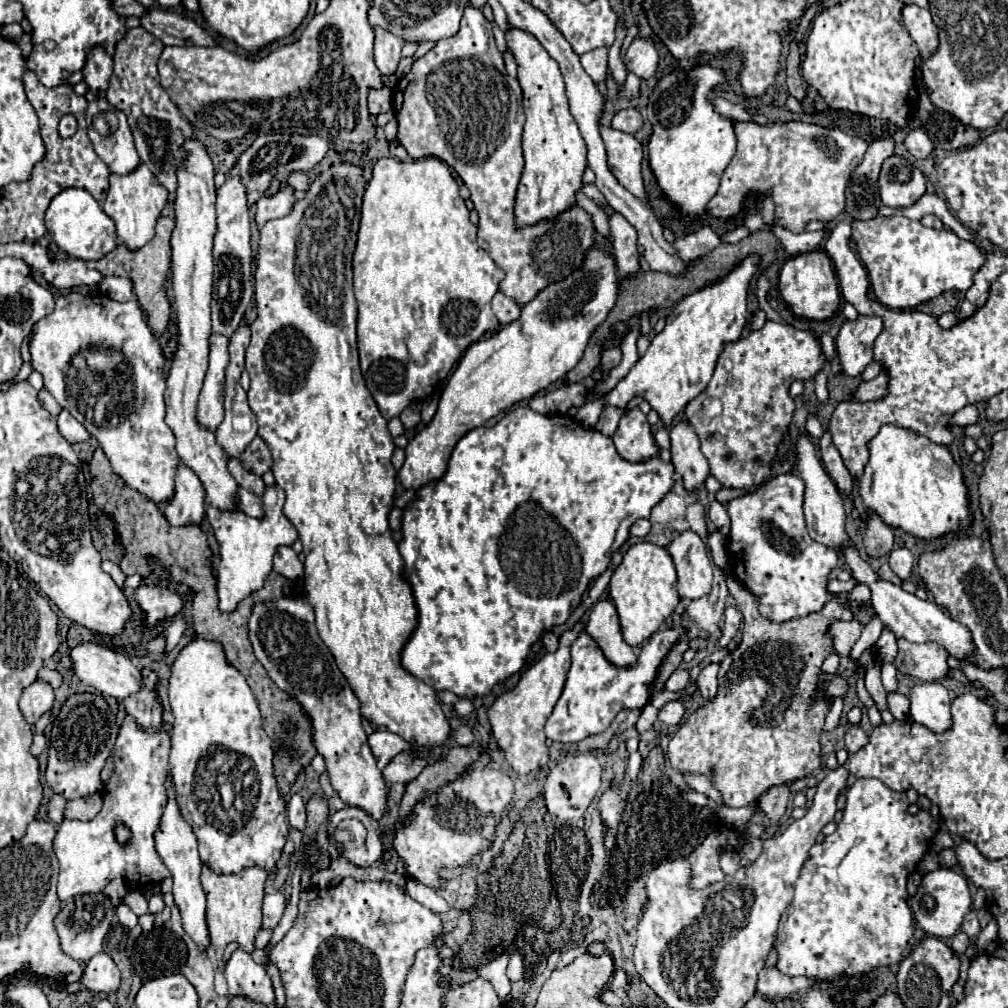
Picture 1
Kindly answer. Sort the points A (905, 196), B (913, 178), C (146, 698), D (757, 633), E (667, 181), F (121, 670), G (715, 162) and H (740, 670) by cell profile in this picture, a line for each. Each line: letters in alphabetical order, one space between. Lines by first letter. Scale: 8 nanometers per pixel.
A B
C
D H
E G
F

